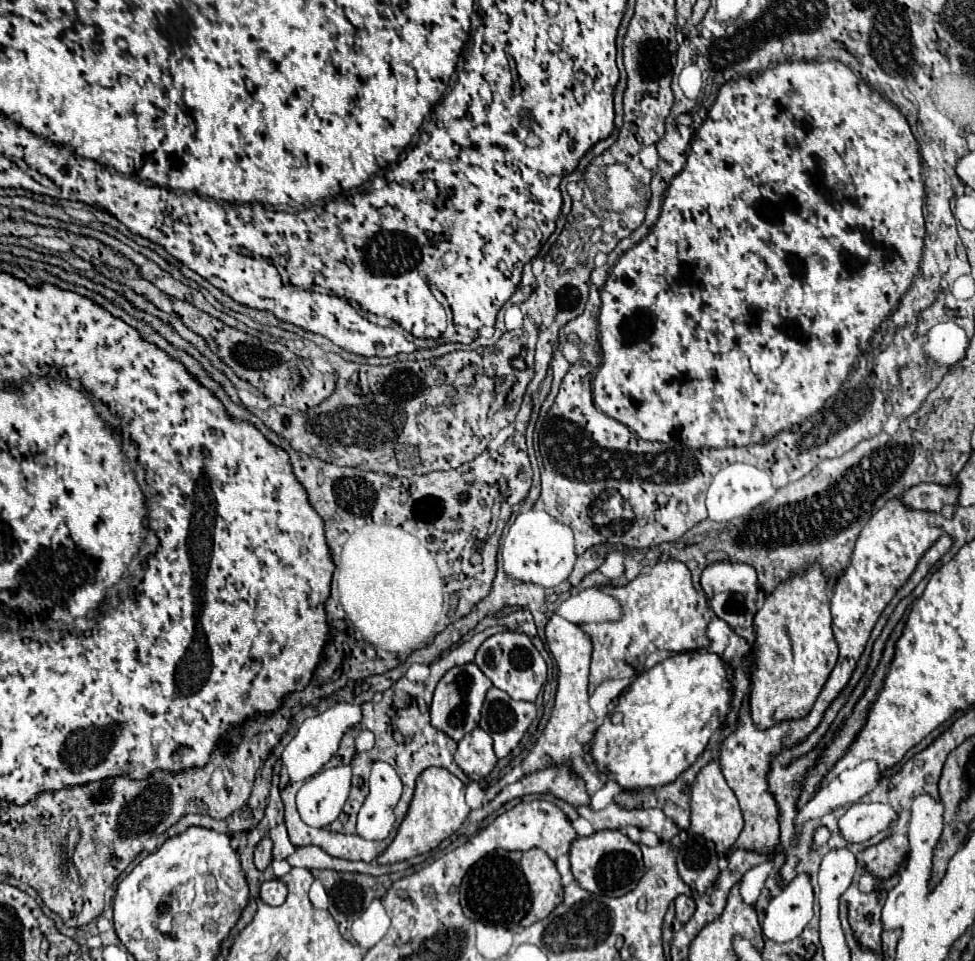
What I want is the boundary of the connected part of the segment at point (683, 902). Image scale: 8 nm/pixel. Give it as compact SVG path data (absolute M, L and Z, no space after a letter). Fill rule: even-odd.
M677 896L675 906L677 906L677 920L679 920L681 924L689 922L689 918L691 918L693 912L695 912L695 902L693 902L693 898L691 898L691 896Z

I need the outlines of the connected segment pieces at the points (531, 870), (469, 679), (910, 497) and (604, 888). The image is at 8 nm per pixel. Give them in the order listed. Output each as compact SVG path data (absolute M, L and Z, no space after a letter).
M531 848L525 852L495 850L487 854L469 868L459 886L459 894L461 908L467 918L503 928L513 928L519 924L531 926L549 916L549 912L563 902L561 876L555 862L541 848Z
M477 664L455 666L439 680L433 702L431 702L431 726L445 732L449 738L459 742L467 732L471 732L479 724L479 712L485 700L487 690L491 688L491 680L477 668Z
M919 484L901 494L901 504L905 504L911 510L939 512L943 504L955 504L957 494L959 494L957 486L945 488L937 484Z
M599 830L593 836L577 838L571 844L571 870L581 888L593 894L623 896L631 892L643 876L643 858L635 842L631 842L619 830Z

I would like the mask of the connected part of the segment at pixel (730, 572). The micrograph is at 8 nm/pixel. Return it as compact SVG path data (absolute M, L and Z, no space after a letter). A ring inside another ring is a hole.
M717 562L703 570L701 574L701 586L707 594L707 600L713 608L713 612L725 620L731 628L749 628L753 626L753 618L757 614L757 574L755 568L741 562Z

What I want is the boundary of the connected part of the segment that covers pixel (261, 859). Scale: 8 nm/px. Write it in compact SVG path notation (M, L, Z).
M265 836L257 846L255 846L255 866L259 870L265 870L269 864L271 864L271 848L273 848L273 842L269 836Z

